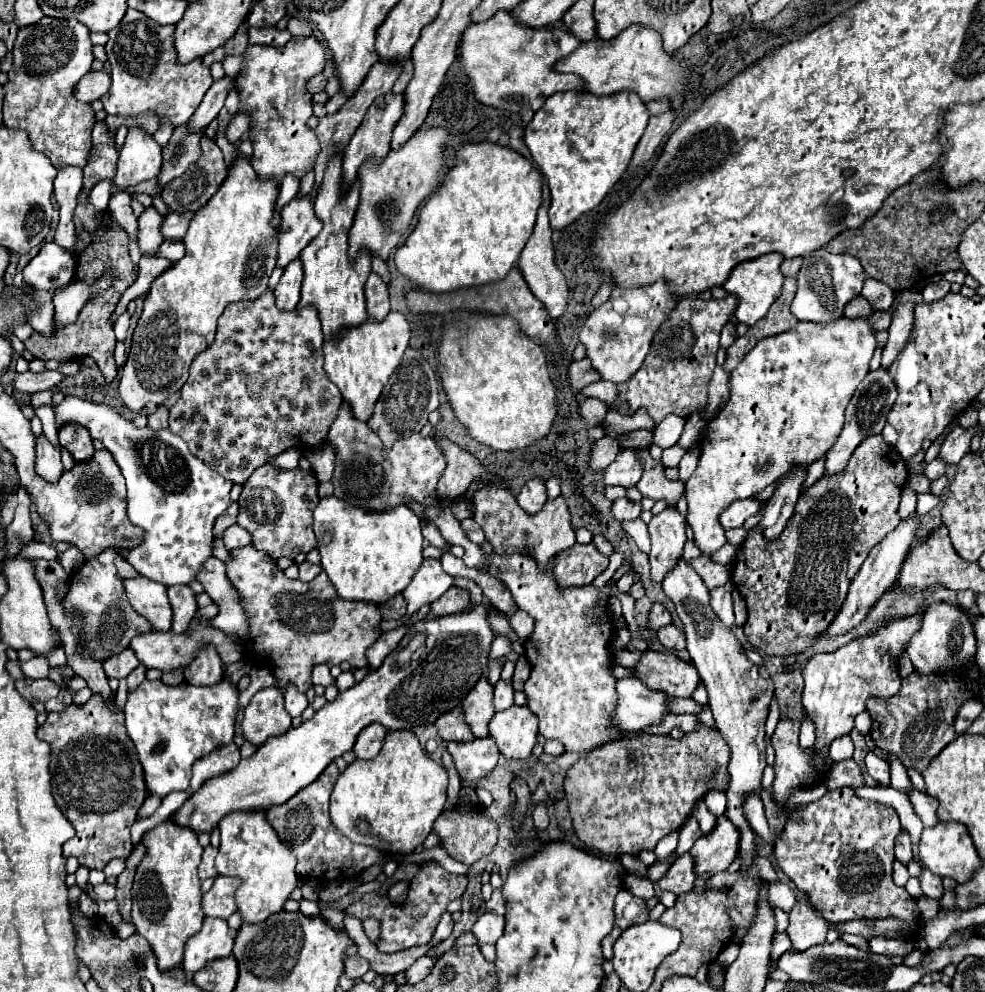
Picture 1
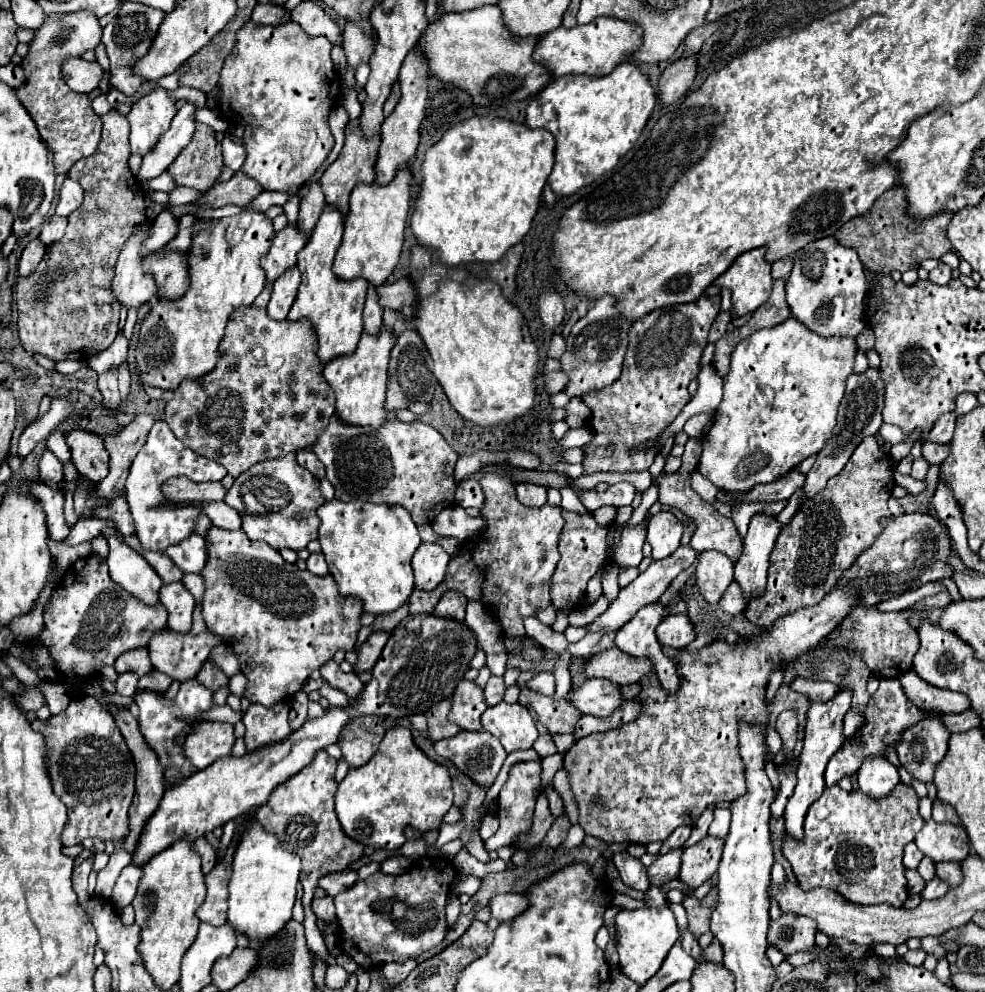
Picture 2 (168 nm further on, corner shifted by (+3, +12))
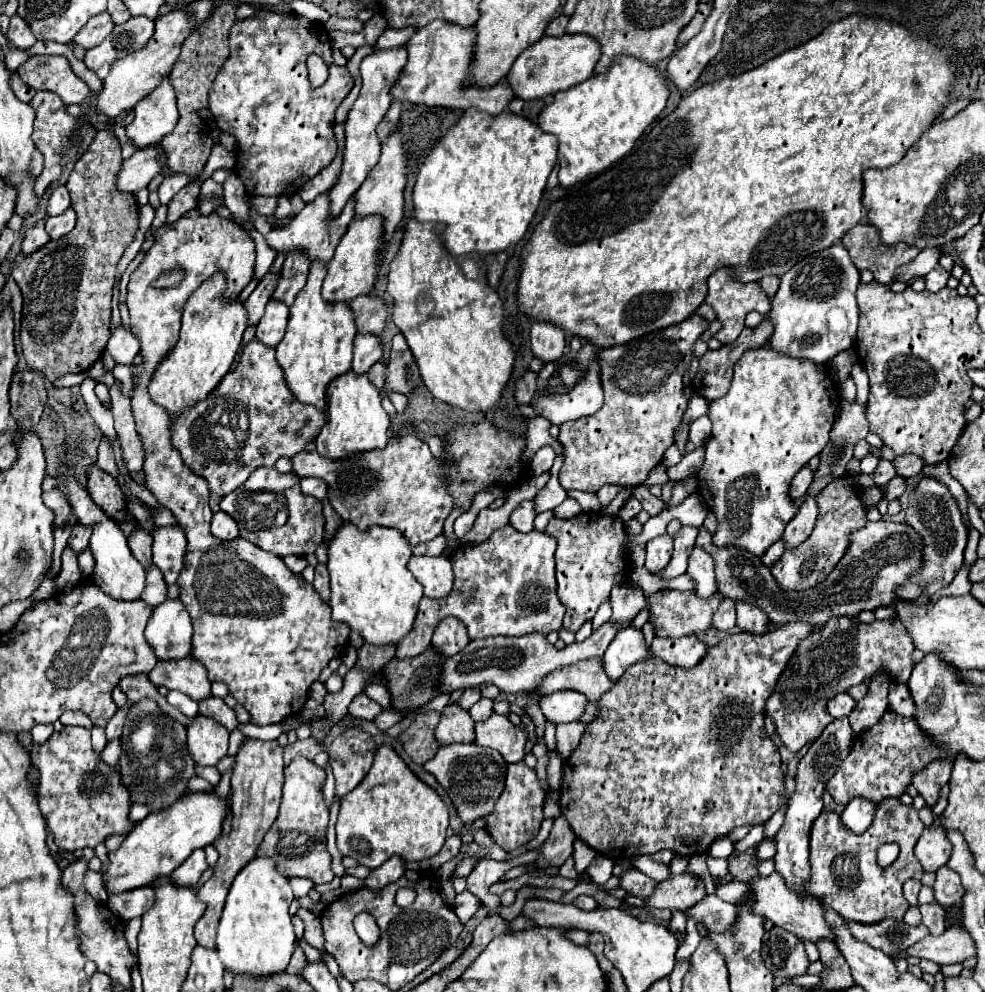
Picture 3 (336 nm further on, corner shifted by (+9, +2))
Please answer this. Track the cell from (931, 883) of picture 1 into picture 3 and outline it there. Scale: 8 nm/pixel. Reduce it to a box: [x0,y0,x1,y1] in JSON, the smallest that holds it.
[920,902,946,936]

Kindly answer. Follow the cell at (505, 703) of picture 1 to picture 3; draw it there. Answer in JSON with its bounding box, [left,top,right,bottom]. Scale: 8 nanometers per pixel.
[468,698,494,722]

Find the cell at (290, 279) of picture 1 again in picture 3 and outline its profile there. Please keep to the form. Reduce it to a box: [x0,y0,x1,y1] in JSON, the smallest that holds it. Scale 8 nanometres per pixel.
[256,298,288,348]

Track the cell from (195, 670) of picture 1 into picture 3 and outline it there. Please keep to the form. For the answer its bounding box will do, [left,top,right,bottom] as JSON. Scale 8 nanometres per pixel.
[200,696,238,732]

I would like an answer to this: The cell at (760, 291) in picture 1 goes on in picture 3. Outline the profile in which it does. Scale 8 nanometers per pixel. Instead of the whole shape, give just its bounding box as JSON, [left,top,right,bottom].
[706,268,770,344]

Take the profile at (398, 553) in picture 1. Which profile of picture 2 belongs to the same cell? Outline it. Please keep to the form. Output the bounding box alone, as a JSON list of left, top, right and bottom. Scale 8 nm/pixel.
[318,500,422,616]

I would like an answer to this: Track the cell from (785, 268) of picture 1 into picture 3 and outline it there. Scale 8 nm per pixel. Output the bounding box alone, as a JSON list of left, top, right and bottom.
[760,276,780,298]

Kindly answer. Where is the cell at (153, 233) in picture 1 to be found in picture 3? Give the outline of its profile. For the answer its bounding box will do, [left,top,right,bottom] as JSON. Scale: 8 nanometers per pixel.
[106,322,140,364]

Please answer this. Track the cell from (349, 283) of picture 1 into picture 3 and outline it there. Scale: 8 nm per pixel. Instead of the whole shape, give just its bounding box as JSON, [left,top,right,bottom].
[276,260,356,410]

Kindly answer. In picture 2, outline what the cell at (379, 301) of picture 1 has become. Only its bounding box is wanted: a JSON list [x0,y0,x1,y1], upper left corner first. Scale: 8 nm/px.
[364,286,382,336]

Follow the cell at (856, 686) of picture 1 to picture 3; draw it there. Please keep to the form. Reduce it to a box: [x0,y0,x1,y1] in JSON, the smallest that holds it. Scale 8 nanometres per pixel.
[774,718,854,894]

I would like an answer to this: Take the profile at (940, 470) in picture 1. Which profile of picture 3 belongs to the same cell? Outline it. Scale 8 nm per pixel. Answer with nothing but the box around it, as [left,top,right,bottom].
[886,476,906,500]

